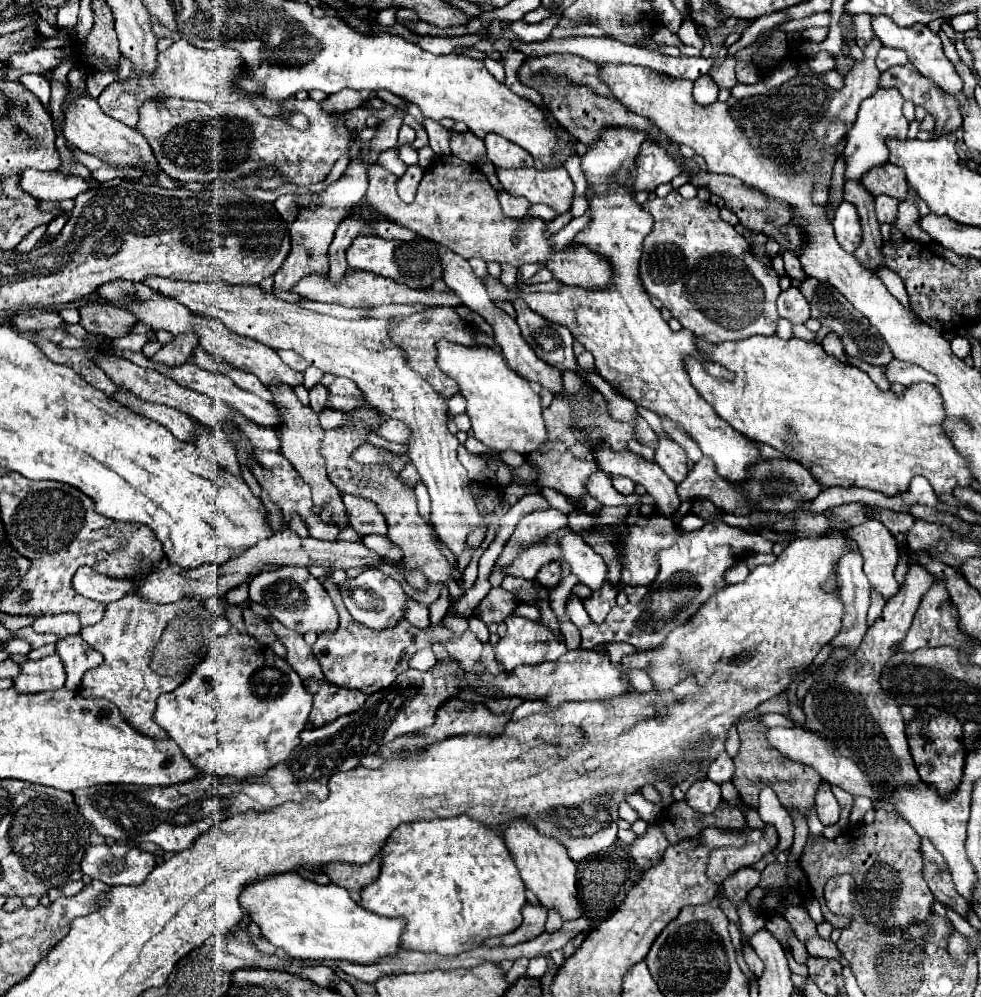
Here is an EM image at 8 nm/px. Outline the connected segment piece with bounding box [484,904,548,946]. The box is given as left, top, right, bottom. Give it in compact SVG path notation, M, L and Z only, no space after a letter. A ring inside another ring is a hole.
M526 904L522 910L522 916L524 916L524 922L518 930L510 932L502 938L488 938L488 940L484 940L484 944L486 946L514 946L514 944L526 942L530 938L536 938L544 932L544 924L546 924L546 916L548 916L544 906Z

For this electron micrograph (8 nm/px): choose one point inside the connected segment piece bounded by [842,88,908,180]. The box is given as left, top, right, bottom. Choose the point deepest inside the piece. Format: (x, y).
(880, 116)

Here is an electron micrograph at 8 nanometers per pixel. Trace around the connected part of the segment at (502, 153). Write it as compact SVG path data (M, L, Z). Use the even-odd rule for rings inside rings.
M494 132L486 134L484 142L486 142L486 154L494 162L494 166L500 166L500 168L534 166L534 158L530 156L530 152L526 152L524 148L516 146L510 140L504 140Z

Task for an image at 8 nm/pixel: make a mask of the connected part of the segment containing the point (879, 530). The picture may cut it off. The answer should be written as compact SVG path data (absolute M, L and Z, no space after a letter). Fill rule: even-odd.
M866 516L866 522L850 528L850 538L856 540L860 554L864 558L864 574L868 576L872 588L878 588L884 598L898 592L898 582L894 580L894 568L898 564L898 544L882 522L874 516Z

